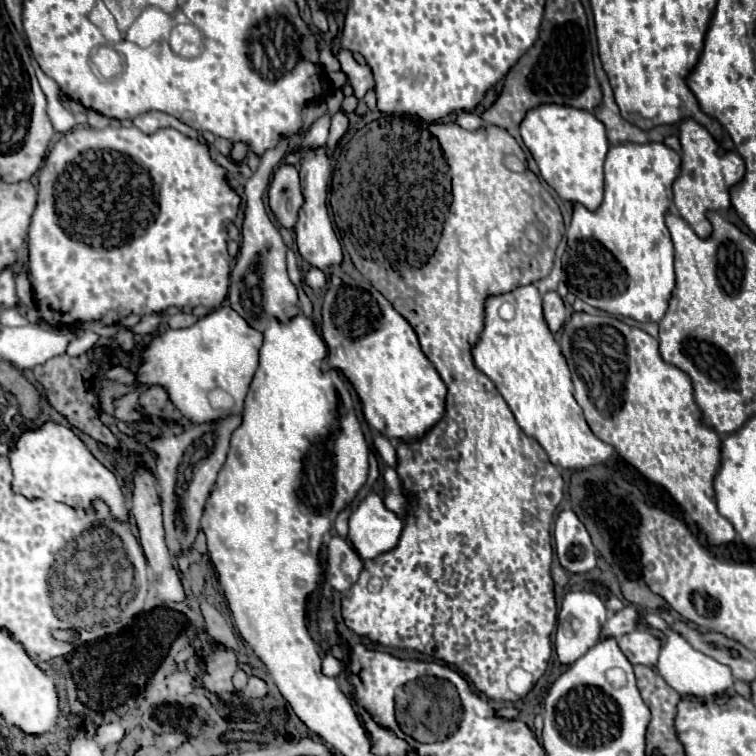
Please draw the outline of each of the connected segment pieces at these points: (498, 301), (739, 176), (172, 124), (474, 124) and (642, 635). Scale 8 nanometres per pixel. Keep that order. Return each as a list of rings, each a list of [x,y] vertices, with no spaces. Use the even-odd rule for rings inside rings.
[[[533,284],[515,288],[509,294],[491,296],[487,300],[487,304],[485,304],[485,328],[481,332],[477,346],[473,348],[473,360],[475,360],[475,366],[495,382],[497,390],[507,400],[521,430],[527,436],[533,436],[545,448],[549,460],[555,466],[569,468],[569,470],[581,470],[581,468],[587,468],[593,464],[601,464],[613,454],[613,446],[601,442],[591,432],[591,428],[587,426],[587,422],[583,418],[581,406],[573,398],[573,380],[569,374],[569,366],[565,362],[565,356],[561,354],[561,346],[555,340],[555,334],[549,330],[549,326],[543,318],[543,298]],[[503,302],[509,302],[515,310],[511,320],[503,320],[499,316],[499,308]]]
[[[683,120],[681,126],[681,148],[683,148],[683,168],[679,178],[673,184],[673,202],[681,214],[681,218],[695,230],[695,234],[703,240],[711,238],[713,226],[707,218],[709,210],[727,212],[731,208],[731,188],[737,186],[745,178],[745,162],[735,152],[723,152],[715,138],[695,120]]]
[[[147,112],[147,114],[141,114],[133,120],[133,124],[143,132],[143,134],[155,134],[161,126],[169,126],[169,128],[175,128],[179,130],[181,134],[189,136],[189,138],[199,138],[199,132],[189,128],[187,124],[183,124],[181,120],[177,120],[175,116],[171,114],[165,114],[165,112]]]
[[[459,112],[457,114],[457,124],[465,130],[479,130],[481,126],[485,126],[481,122],[481,116],[479,114],[471,114],[471,112]]]
[[[637,628],[625,636],[621,636],[621,652],[629,658],[631,664],[657,666],[657,658],[661,652],[661,640],[645,628]]]

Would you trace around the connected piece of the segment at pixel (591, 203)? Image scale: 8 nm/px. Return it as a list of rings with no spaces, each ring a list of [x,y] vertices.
[[[543,104],[527,112],[525,120],[521,122],[521,138],[533,154],[543,180],[561,198],[581,202],[583,206],[589,206],[589,210],[597,210],[597,206],[601,206],[601,162],[605,162],[609,142],[605,136],[605,126],[591,112],[571,106]]]

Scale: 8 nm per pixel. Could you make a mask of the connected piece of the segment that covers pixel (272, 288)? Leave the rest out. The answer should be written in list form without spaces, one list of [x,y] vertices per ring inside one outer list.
[[[281,138],[281,142],[275,148],[263,154],[259,170],[245,182],[245,220],[241,228],[241,248],[239,248],[237,262],[231,270],[231,284],[229,284],[231,308],[237,310],[237,314],[241,314],[241,318],[245,318],[249,326],[253,326],[259,332],[267,328],[267,322],[271,316],[289,318],[299,312],[297,290],[291,284],[285,268],[287,246],[279,230],[269,220],[263,204],[263,194],[267,190],[269,176],[281,164],[283,156],[287,154],[287,148],[289,148],[289,140]]]

